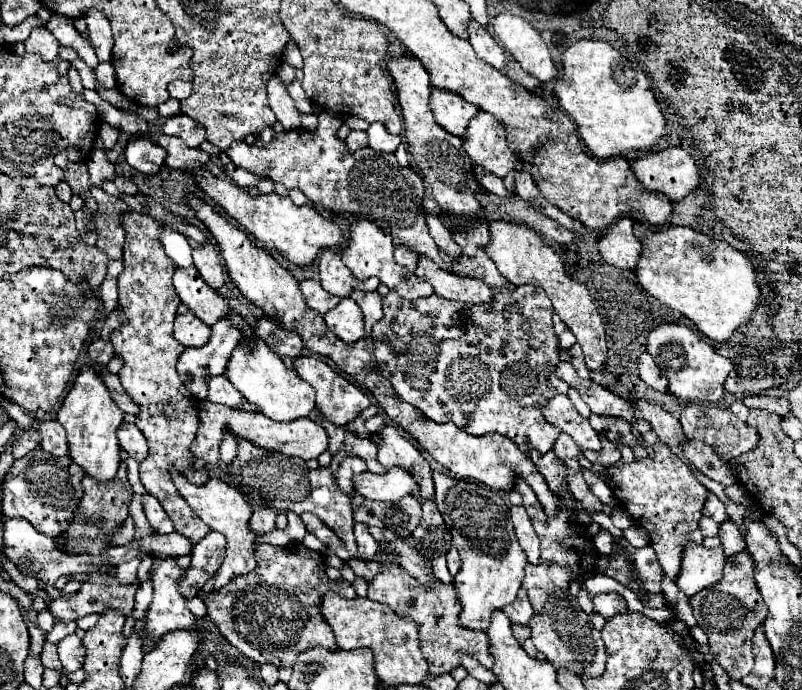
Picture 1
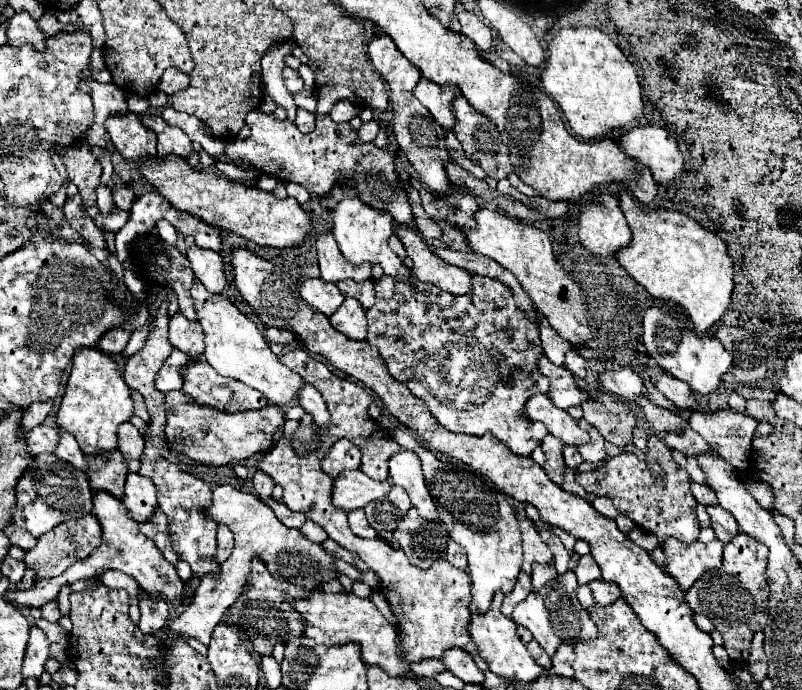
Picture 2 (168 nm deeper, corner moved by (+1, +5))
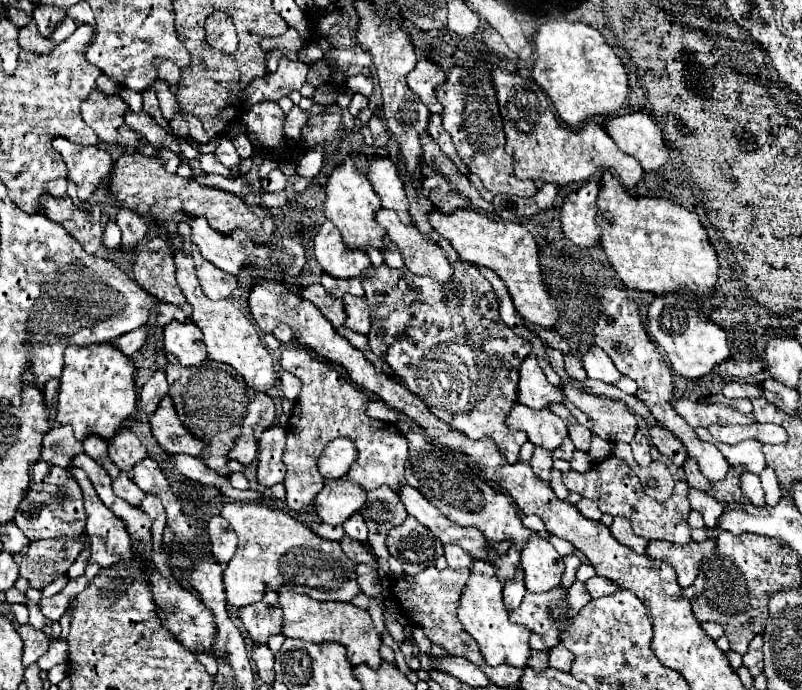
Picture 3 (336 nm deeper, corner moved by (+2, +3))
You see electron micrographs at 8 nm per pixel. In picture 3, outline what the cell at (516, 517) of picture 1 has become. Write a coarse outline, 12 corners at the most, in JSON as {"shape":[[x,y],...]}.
{"shape":[[538,534],[522,548],[526,590],[560,584],[564,560]]}

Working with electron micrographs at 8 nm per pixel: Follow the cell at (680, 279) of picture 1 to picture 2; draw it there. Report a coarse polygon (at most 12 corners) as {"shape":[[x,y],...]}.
{"shape":[[619,204],[617,262],[707,334],[729,308],[733,260],[687,214]]}

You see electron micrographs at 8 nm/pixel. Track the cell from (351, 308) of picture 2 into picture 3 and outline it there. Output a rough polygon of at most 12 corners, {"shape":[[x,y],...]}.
{"shape":[[344,298],[344,328],[370,332],[366,298]]}

